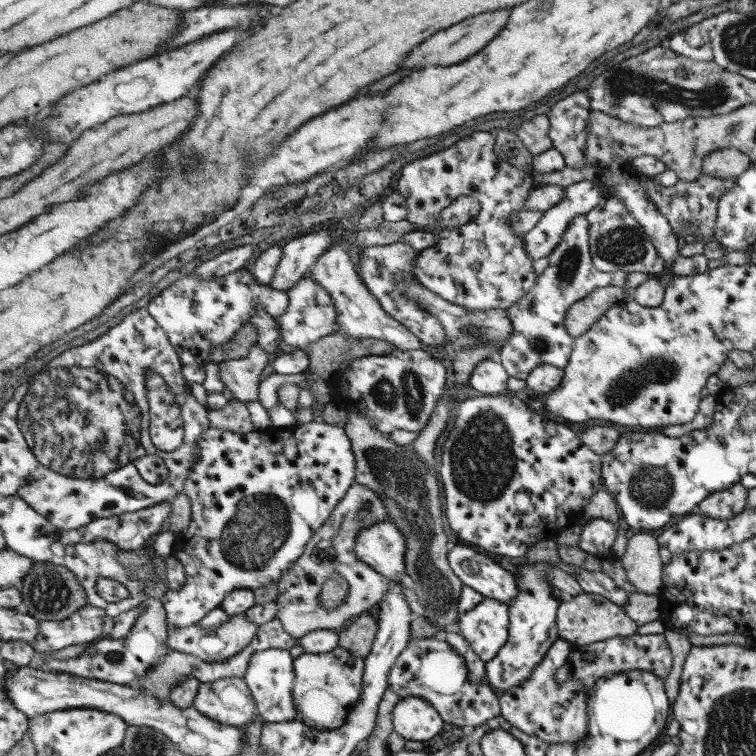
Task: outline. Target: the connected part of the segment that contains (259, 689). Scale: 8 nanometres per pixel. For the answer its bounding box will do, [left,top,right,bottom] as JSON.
[246,648,299,723]

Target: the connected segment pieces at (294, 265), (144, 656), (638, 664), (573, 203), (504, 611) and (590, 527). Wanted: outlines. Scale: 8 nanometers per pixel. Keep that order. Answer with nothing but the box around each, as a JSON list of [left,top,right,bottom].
[[271,229,337,291],[44,596,173,687],[567,632,671,698],[524,179,605,260],[456,597,510,664],[579,518,618,558]]

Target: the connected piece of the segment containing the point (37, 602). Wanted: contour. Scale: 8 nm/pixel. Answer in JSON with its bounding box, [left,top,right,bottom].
[20,561,87,621]

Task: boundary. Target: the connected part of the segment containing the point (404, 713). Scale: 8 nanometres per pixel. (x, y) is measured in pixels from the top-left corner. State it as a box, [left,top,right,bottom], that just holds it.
[393,696,447,743]

